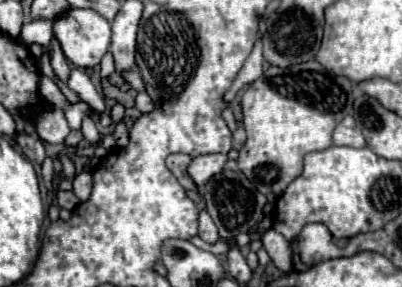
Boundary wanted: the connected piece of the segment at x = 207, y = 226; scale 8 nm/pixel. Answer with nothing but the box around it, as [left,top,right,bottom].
[198,211,218,243]

